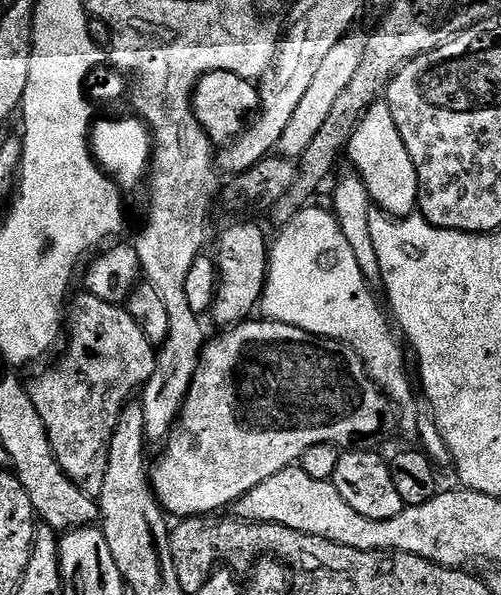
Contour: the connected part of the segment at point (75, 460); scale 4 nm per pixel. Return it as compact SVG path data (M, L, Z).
M83 293L76 303L74 300L73 311L74 307L75 316L69 319L67 352L63 360L44 379L29 383L29 390L33 405L37 405L37 413L41 413L41 421L45 421L45 433L49 433L49 445L53 445L53 453L61 469L71 478L73 485L80 487L85 494L97 497L101 493L101 485L105 485L105 469L109 465L109 449L117 421L123 408L132 402L134 395L131 394L134 391L136 394L149 377L153 377L157 347L149 341L149 337L145 337L145 333L141 333L141 325L137 325L126 306Z

